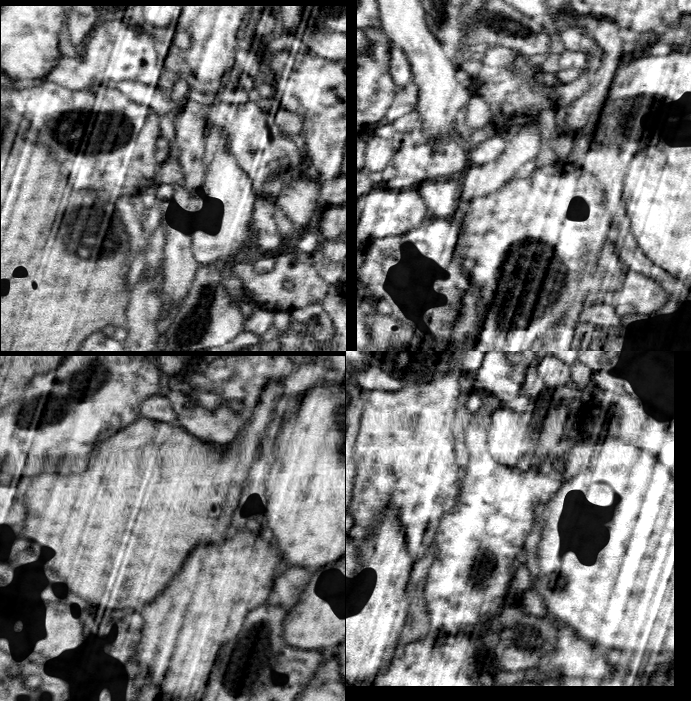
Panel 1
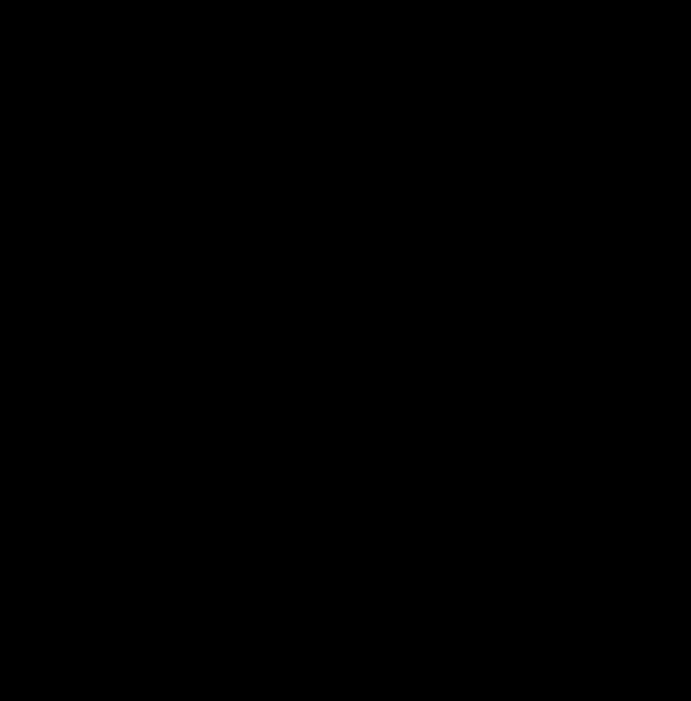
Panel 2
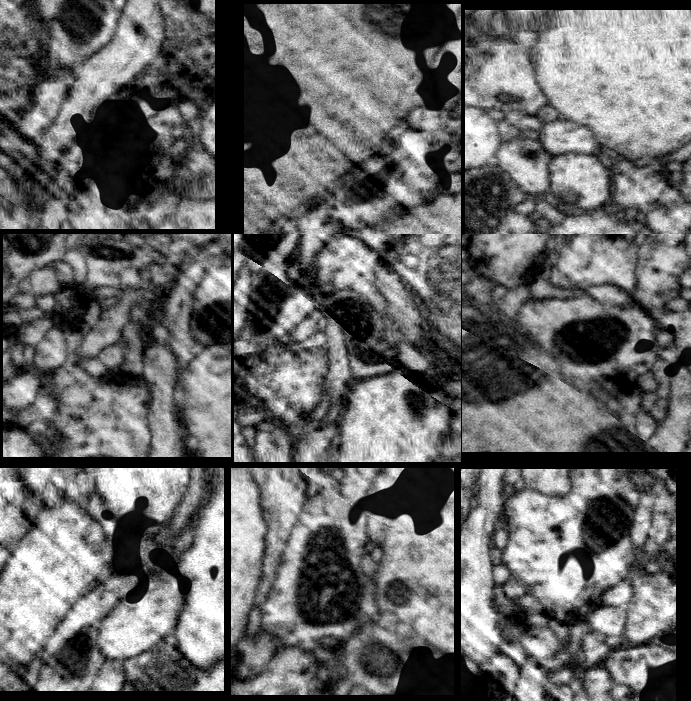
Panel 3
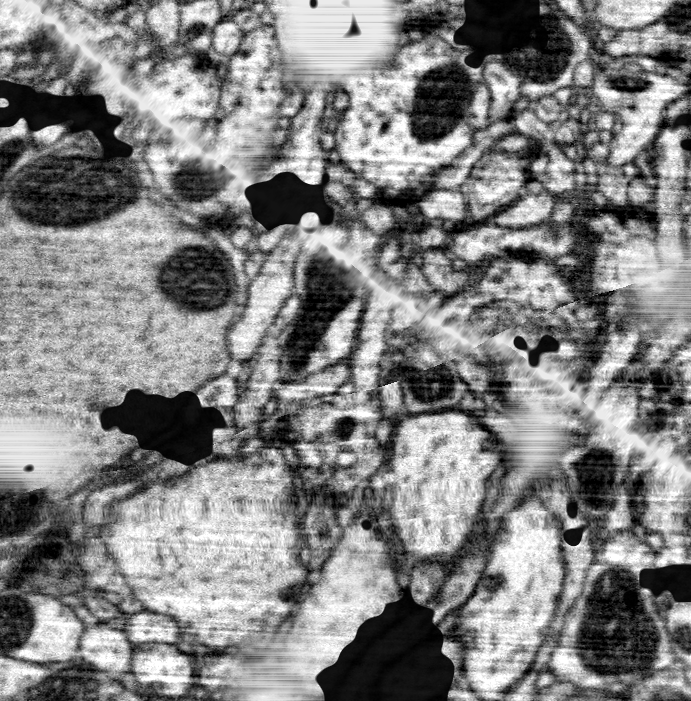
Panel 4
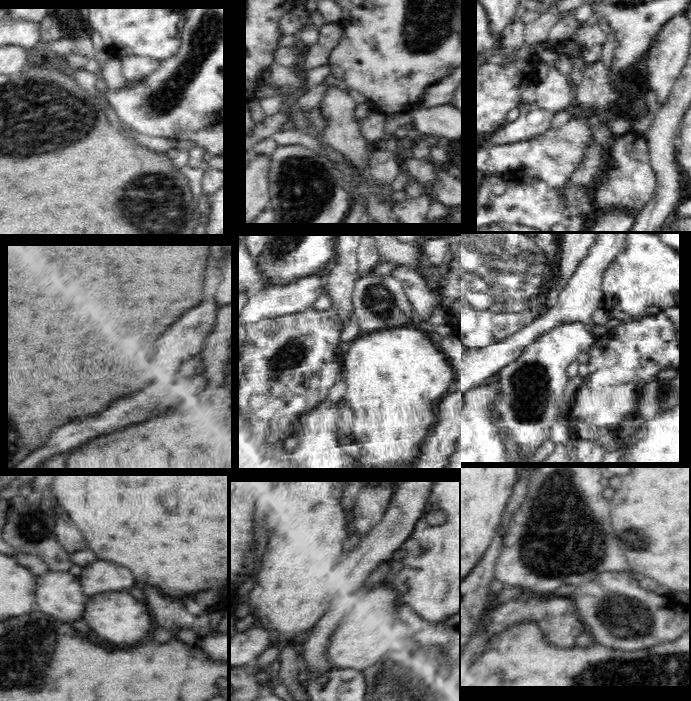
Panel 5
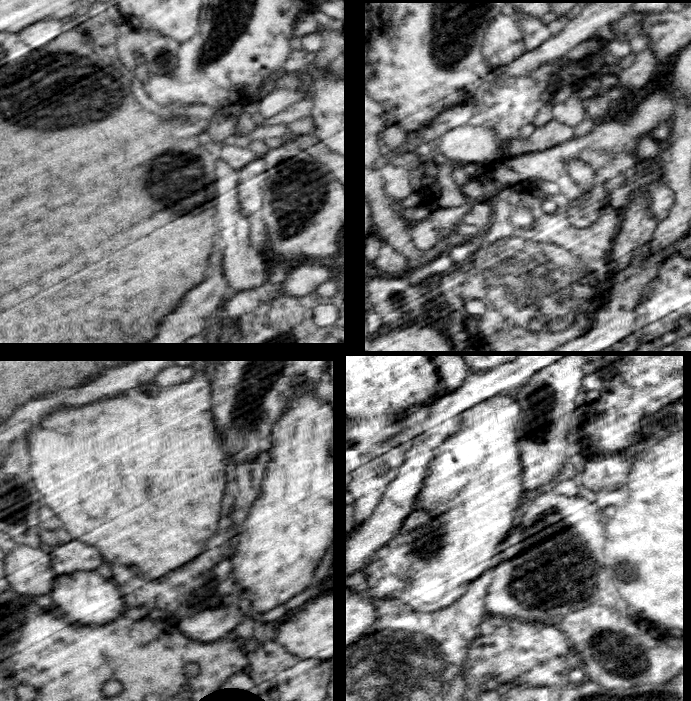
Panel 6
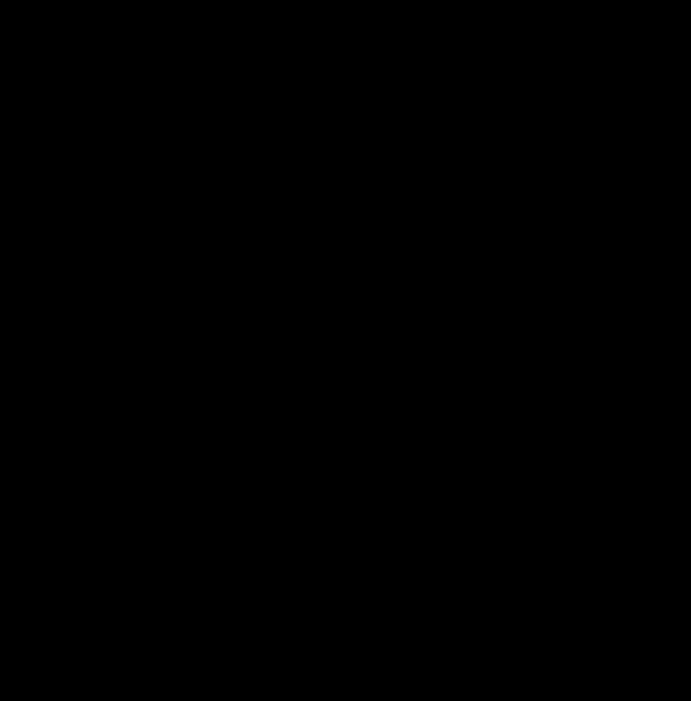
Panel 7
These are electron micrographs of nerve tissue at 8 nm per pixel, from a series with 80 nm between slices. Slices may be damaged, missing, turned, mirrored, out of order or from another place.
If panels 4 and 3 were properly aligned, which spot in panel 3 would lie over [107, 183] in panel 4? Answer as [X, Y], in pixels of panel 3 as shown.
[504, 339]

